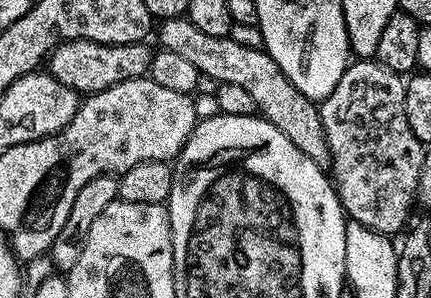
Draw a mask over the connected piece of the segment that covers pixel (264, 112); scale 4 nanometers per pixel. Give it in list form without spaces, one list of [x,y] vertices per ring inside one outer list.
[[[186,16],[169,17],[162,22],[159,29],[159,41],[175,57],[180,57],[187,65],[192,65],[199,73],[204,73],[207,77],[216,77],[214,80],[219,83],[234,83],[237,87],[245,87],[249,95],[253,95],[253,103],[256,110],[281,135],[285,135],[317,167],[326,170],[331,164],[331,152],[329,143],[325,139],[325,131],[321,123],[319,105],[311,101],[277,67],[274,59],[262,48],[242,46],[230,37],[214,37],[205,35],[198,27],[193,27],[193,23],[187,20]]]

